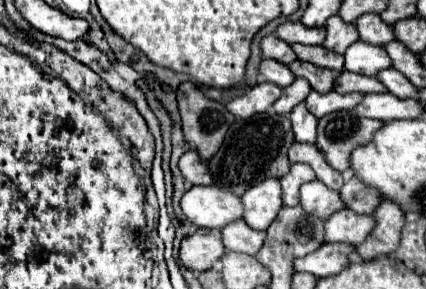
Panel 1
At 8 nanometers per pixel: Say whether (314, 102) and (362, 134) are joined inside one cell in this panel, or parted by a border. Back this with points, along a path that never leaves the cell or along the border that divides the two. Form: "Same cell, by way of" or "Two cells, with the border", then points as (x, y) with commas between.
Two cells, with the border (319, 119), (322, 118), (322, 116), (325, 116), (326, 114), (337, 112), (338, 110), (353, 109)

